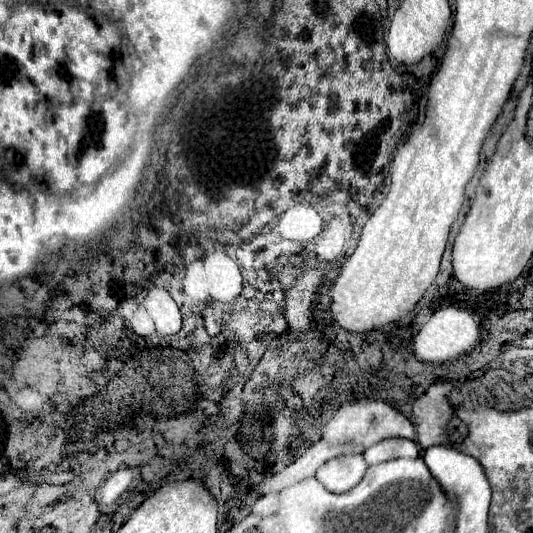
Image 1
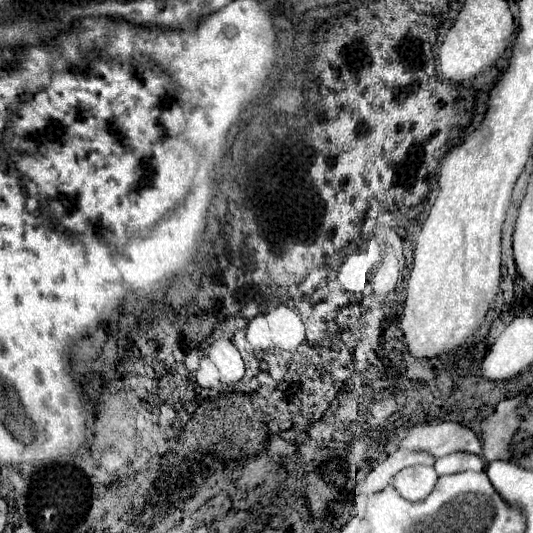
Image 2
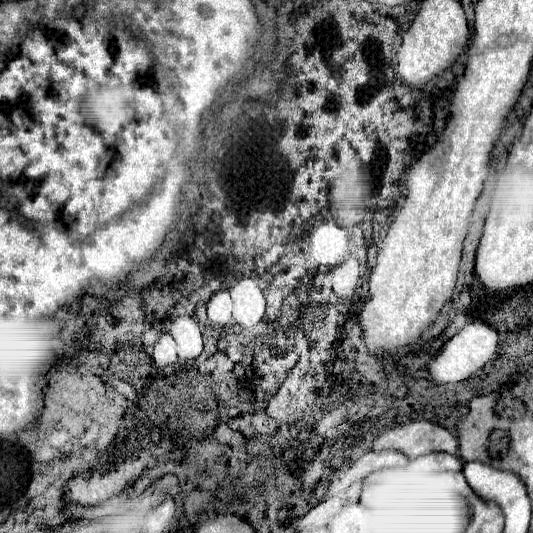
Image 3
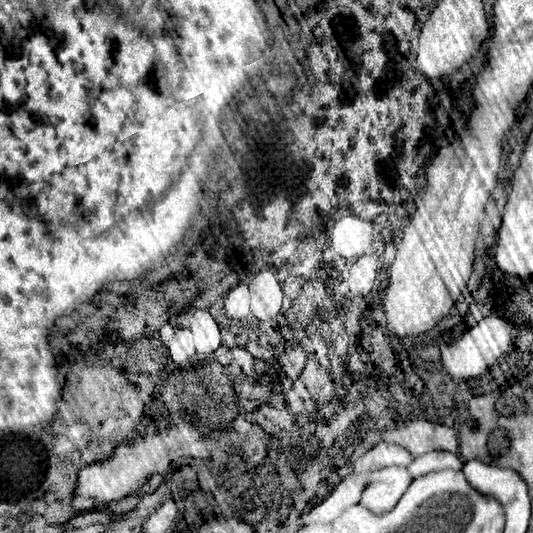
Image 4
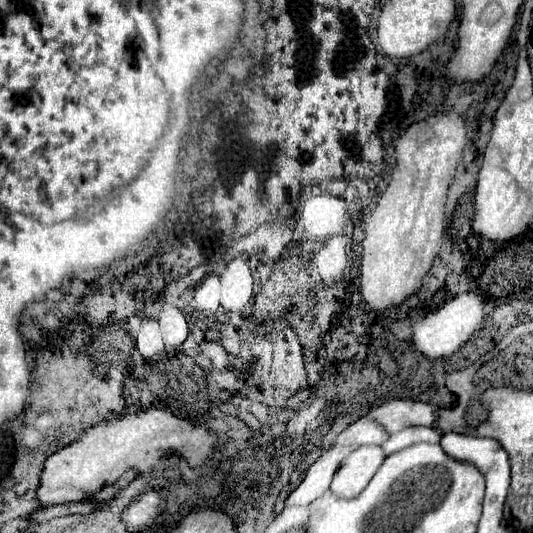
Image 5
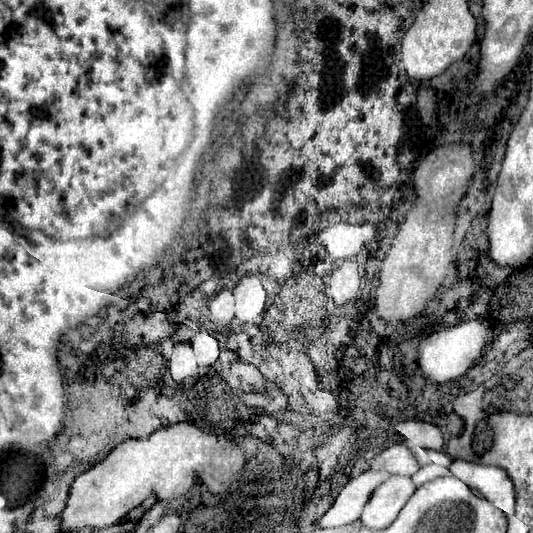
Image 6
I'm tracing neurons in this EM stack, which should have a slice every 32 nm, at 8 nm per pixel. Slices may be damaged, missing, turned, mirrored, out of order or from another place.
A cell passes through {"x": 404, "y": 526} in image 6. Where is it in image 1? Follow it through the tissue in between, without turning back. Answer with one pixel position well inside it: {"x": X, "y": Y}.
{"x": 392, "y": 527}

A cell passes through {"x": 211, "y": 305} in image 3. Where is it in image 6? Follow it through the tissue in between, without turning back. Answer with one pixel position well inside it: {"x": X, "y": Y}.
{"x": 221, "y": 308}

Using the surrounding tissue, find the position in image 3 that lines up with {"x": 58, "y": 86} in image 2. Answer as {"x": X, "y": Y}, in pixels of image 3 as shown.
{"x": 34, "y": 53}

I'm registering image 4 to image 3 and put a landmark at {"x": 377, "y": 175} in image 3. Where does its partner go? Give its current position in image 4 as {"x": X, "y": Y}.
{"x": 394, "y": 167}

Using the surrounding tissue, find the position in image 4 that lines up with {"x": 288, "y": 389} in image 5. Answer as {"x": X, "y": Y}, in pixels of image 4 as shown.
{"x": 316, "y": 402}

